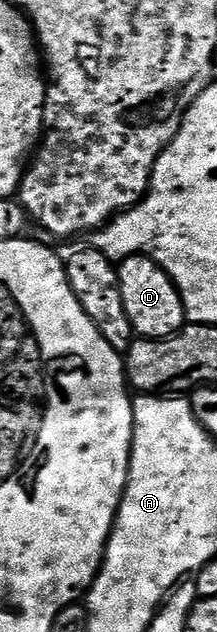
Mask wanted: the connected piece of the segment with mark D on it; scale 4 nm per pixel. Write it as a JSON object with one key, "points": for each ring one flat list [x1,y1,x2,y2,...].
{"points":[[132,255,120,260,117,280,123,297,123,309,127,309,127,317,140,338,166,339,186,326,185,306,177,286,154,259,146,255]]}

